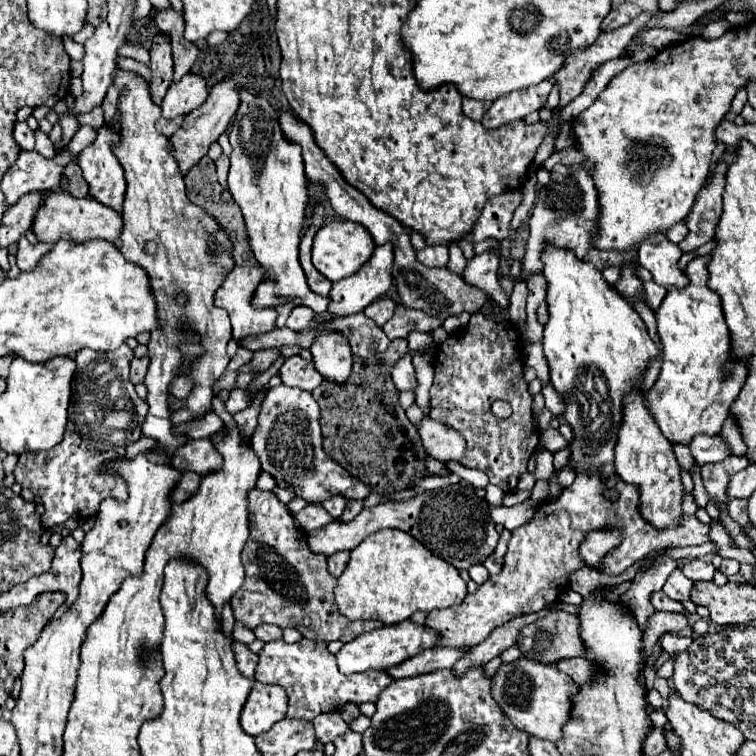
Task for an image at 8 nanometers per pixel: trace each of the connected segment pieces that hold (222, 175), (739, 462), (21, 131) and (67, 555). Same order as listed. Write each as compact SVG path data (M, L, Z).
M222 154L222 156L216 160L216 168L218 168L218 182L220 182L224 188L228 188L226 176L228 176L228 168L230 168L230 158Z
M728 456L726 460L722 460L718 464L706 464L706 466L702 466L704 488L708 490L708 494L712 498L728 502L726 484L730 482L730 478L732 478L734 472L740 472L746 466L748 466L748 460L744 456Z
M16 122L14 138L22 150L34 150L34 132L28 128L26 122Z
M72 536L62 538L54 554L52 568L46 574L34 576L18 586L48 586L48 590L64 590L66 604L72 606L72 602L78 598L78 584L82 578L80 554L80 544Z

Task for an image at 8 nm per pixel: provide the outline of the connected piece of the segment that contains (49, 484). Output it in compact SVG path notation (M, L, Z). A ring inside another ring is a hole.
M126 344L110 352L78 352L74 356L76 372L72 380L72 402L64 440L46 452L20 454L14 468L16 482L42 498L46 508L42 514L42 524L46 528L64 524L68 518L84 520L96 516L102 498L112 497L119 501L128 498L124 479L118 474L101 470L100 466L108 459L124 456L126 444L132 444L142 436L140 428L144 424L148 406L136 394L134 384L128 378L132 358L134 354ZM108 414L112 418L106 418Z

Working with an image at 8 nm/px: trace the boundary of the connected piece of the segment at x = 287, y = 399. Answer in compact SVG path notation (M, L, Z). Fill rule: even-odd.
M284 384L270 388L258 414L258 426L252 434L252 448L260 458L262 470L274 476L276 486L292 490L308 504L322 504L326 498L336 494L342 494L348 500L366 498L370 488L358 478L352 478L322 450L318 418L320 406L310 392Z

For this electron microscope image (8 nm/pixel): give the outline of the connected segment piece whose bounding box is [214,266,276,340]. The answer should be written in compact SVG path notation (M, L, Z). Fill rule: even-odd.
M234 266L234 270L226 276L222 286L214 294L214 304L224 308L230 316L232 332L234 332L236 340L240 340L244 336L250 336L250 334L264 334L264 332L274 330L276 310L274 308L256 310L256 308L250 306L250 298L254 296L254 288L258 288L260 282L262 282L262 270L258 266Z

